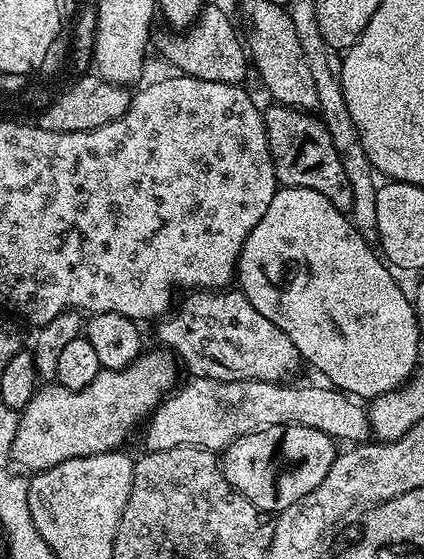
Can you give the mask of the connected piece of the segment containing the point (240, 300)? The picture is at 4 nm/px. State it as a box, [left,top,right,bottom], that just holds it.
[158,288,301,383]

